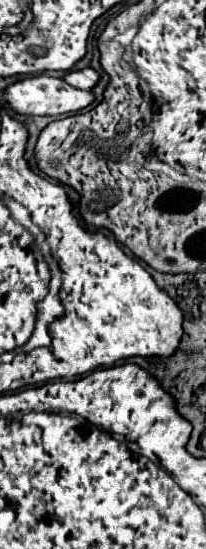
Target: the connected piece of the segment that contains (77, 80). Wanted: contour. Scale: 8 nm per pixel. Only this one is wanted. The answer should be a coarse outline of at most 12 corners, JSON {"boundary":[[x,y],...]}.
{"boundary":[[95,69],[69,71],[61,77],[75,89],[91,89],[99,73]]}

